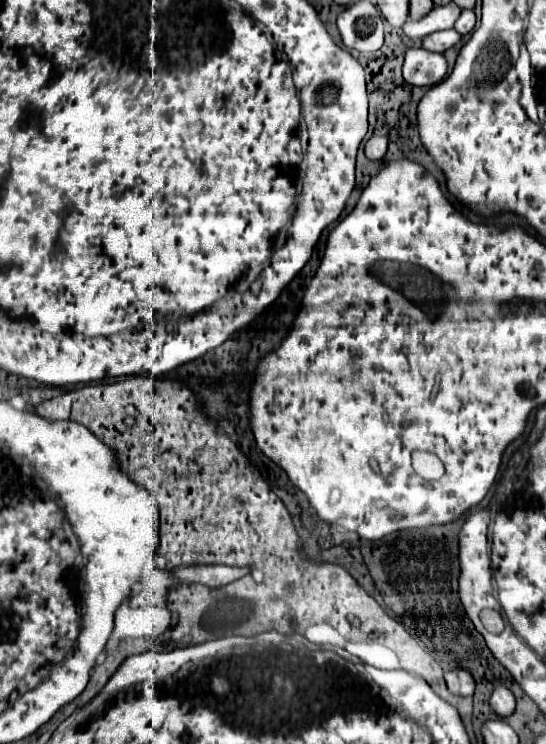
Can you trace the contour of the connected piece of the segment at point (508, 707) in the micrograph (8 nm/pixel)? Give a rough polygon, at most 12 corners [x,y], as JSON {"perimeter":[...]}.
{"perimeter":[[497,686],[489,698],[497,716],[515,710],[515,698],[505,686]]}

